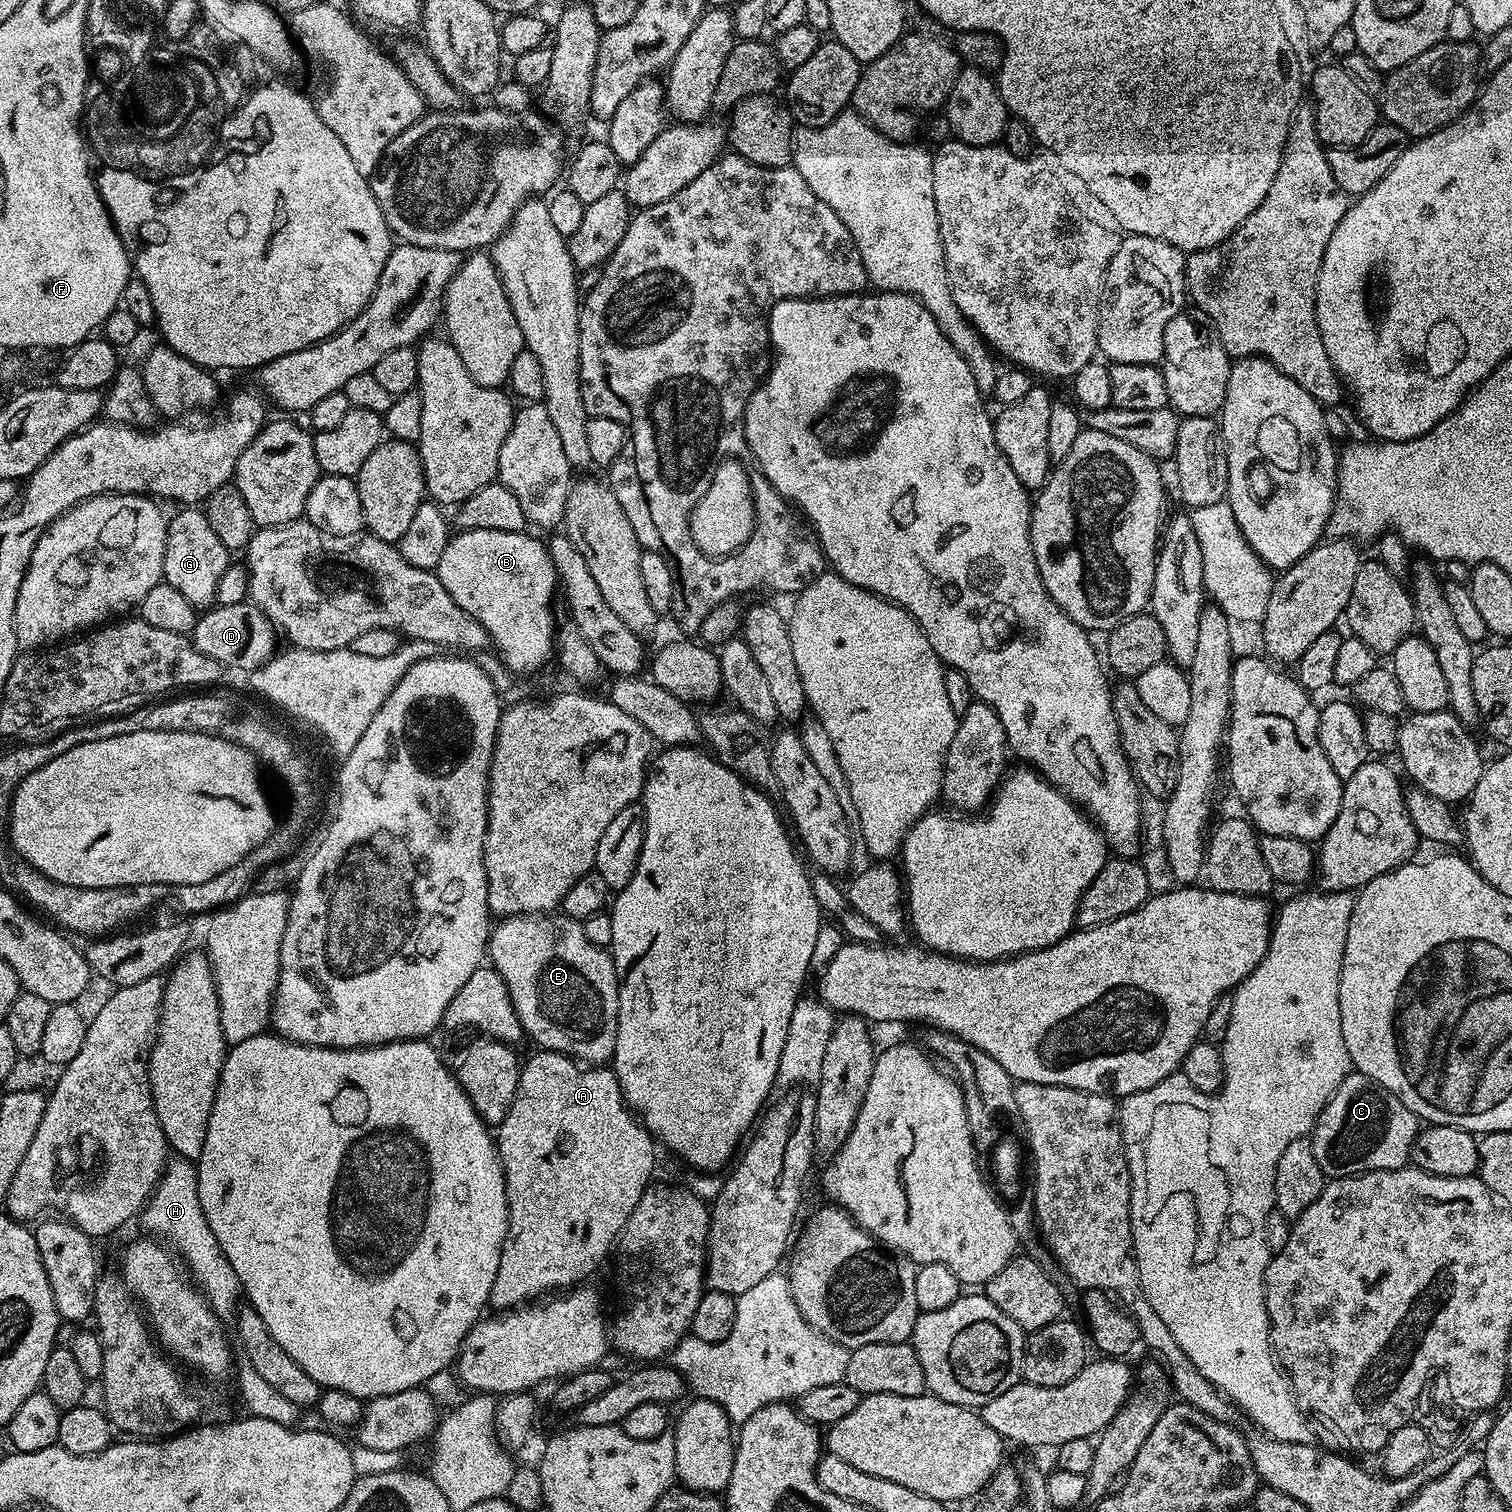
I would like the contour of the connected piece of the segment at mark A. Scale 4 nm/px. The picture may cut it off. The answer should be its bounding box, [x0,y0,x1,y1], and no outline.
[488,1050,657,1310]

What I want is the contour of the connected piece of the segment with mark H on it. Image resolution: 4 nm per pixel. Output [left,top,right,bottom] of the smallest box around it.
[138,1159,242,1318]

